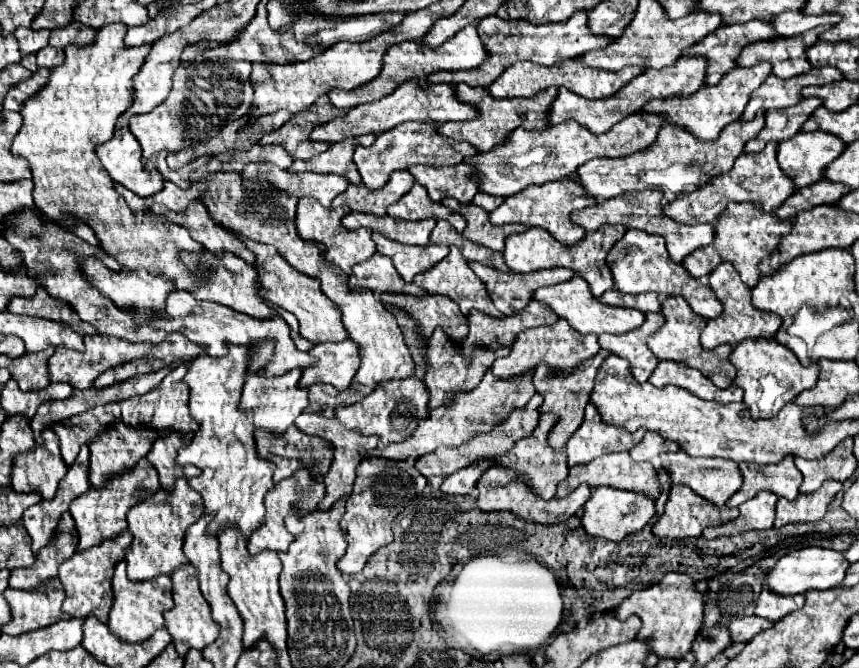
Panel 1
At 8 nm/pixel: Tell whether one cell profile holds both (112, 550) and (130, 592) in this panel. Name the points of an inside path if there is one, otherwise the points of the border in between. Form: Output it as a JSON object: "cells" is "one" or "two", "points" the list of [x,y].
{"cells":"two","points":[[108,624],[109,613],[114,601],[113,575],[115,574],[117,563],[124,560]]}

